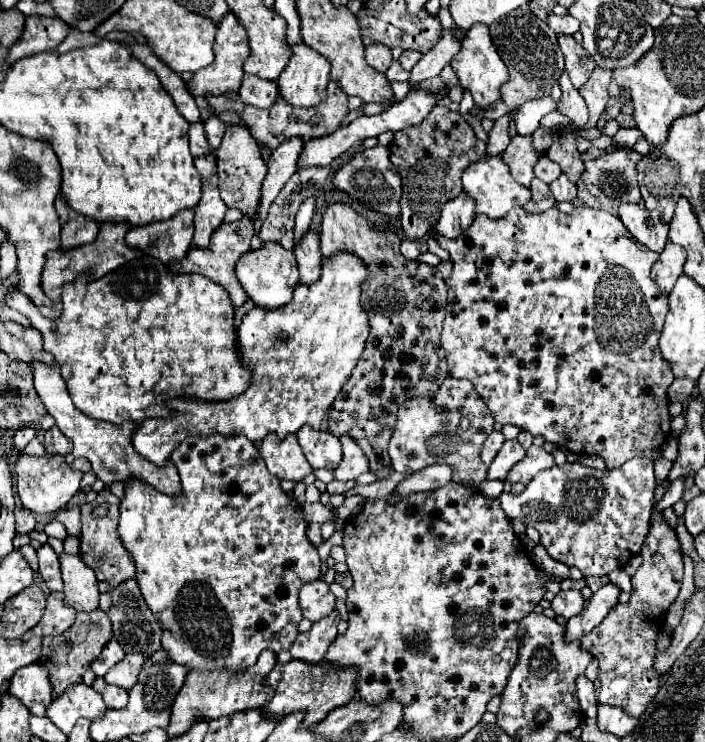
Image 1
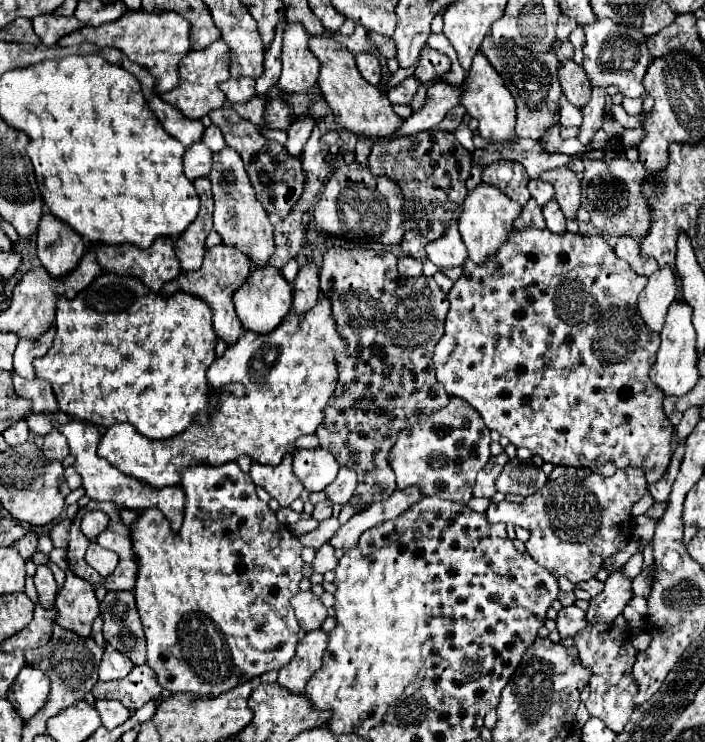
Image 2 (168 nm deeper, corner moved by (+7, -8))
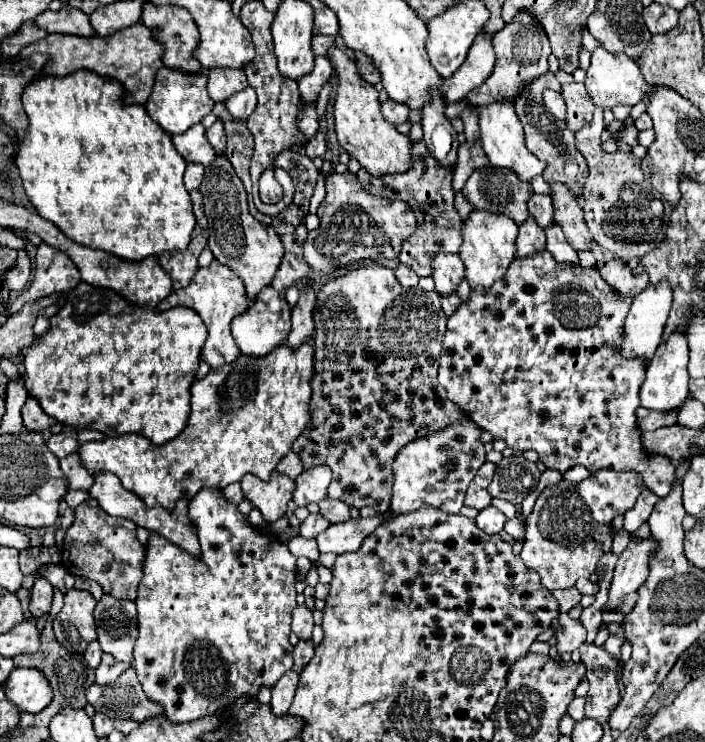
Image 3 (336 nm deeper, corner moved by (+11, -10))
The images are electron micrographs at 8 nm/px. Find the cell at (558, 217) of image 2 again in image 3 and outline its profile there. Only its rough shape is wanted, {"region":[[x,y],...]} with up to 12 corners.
{"region":[[545,228],[547,252],[561,264],[579,264],[561,228]]}

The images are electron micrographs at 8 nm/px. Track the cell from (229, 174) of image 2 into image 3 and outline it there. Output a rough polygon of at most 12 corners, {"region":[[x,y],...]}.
{"region":[[223,156],[199,192],[215,260],[247,296],[271,284],[281,238],[249,214]]}

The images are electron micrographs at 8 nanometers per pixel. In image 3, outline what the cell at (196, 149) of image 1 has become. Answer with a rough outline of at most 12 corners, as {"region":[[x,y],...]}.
{"region":[[187,164],[185,188],[197,190],[203,180],[201,164]]}

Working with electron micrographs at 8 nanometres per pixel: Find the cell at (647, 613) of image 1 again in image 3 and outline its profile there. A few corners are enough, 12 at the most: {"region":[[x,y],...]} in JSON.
{"region":[[605,648],[579,652],[589,680],[585,716],[605,724],[621,702],[617,660]]}

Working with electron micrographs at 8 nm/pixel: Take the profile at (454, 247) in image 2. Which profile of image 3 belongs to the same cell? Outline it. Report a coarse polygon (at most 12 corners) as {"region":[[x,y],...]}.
{"region":[[441,254],[433,260],[439,296],[457,292],[465,278],[459,256]]}

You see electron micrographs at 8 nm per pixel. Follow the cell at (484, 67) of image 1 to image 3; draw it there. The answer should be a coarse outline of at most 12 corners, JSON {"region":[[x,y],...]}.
{"region":[[511,104],[477,108],[483,150],[523,182],[545,162],[525,146]]}

